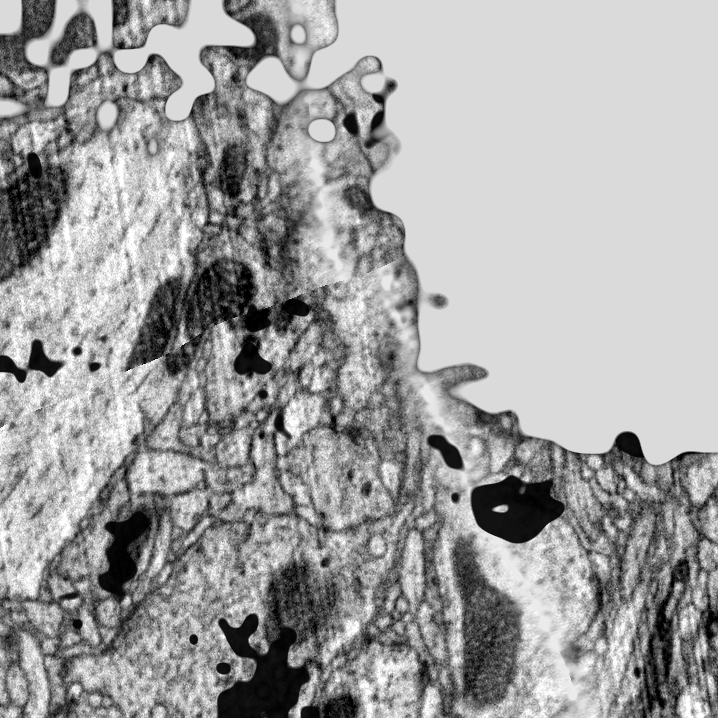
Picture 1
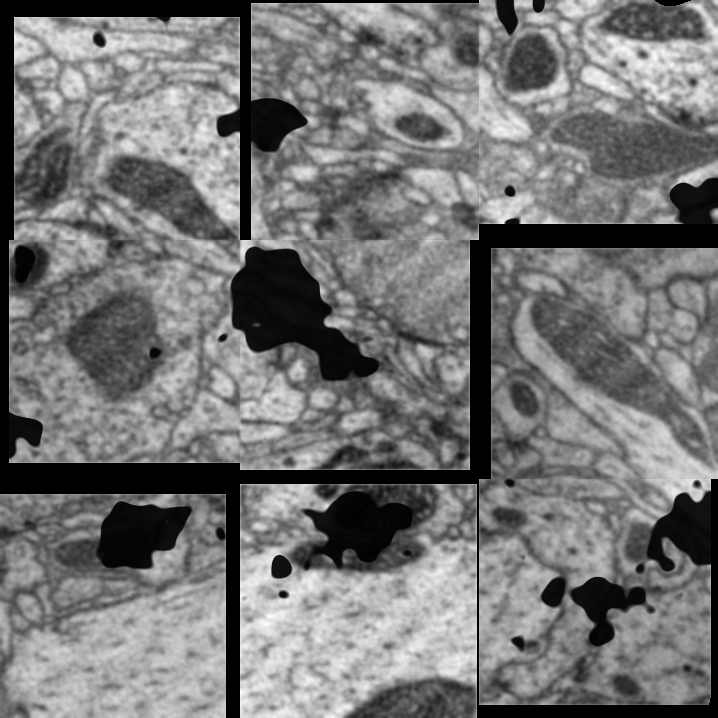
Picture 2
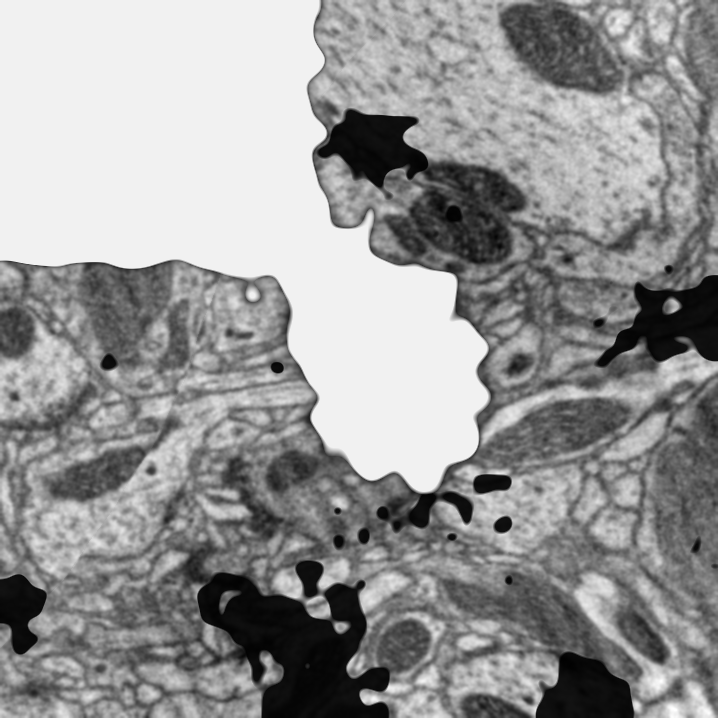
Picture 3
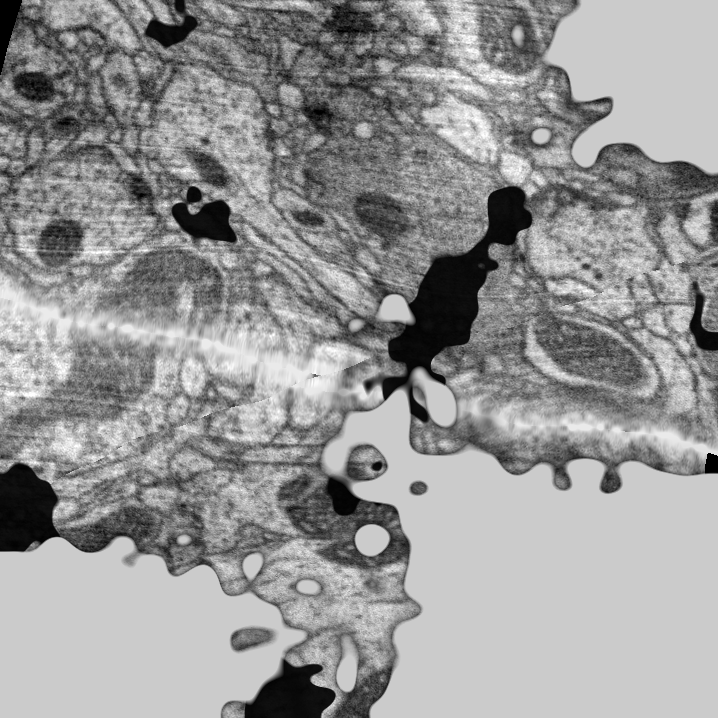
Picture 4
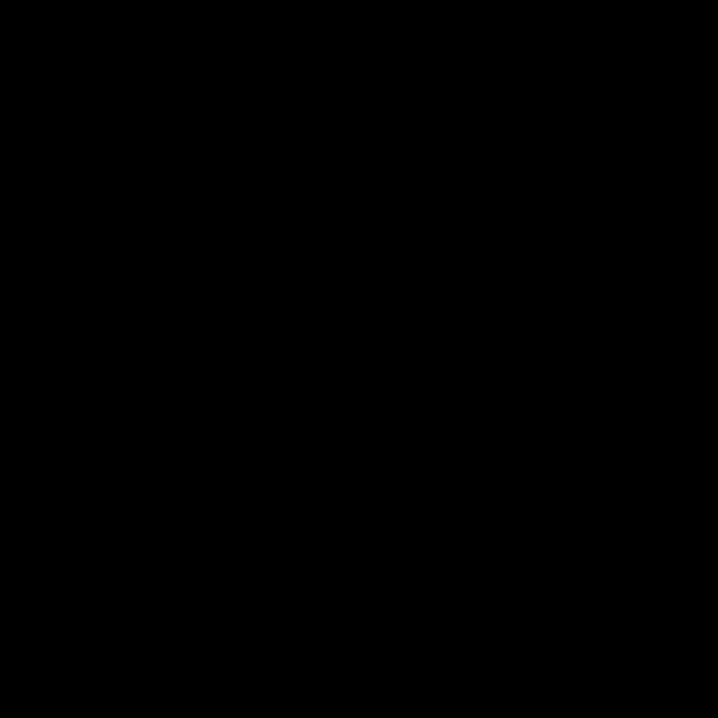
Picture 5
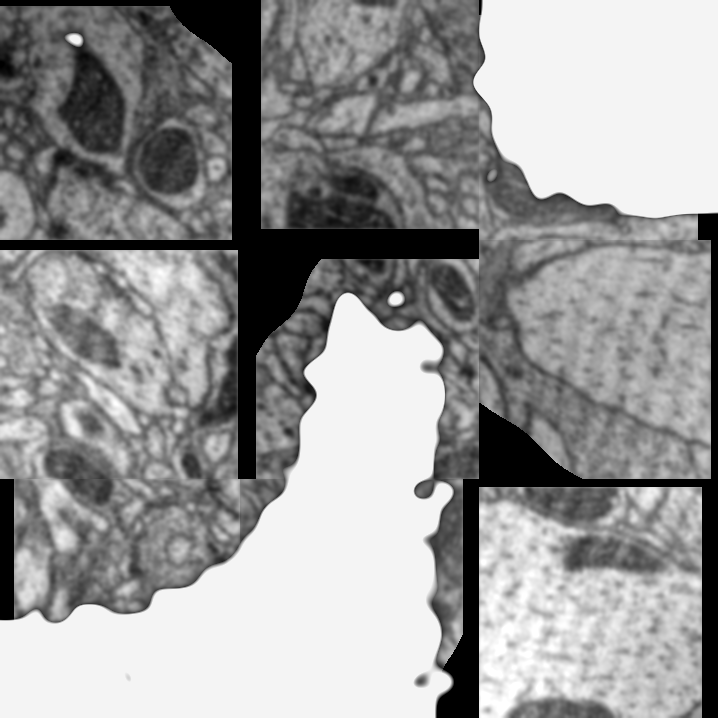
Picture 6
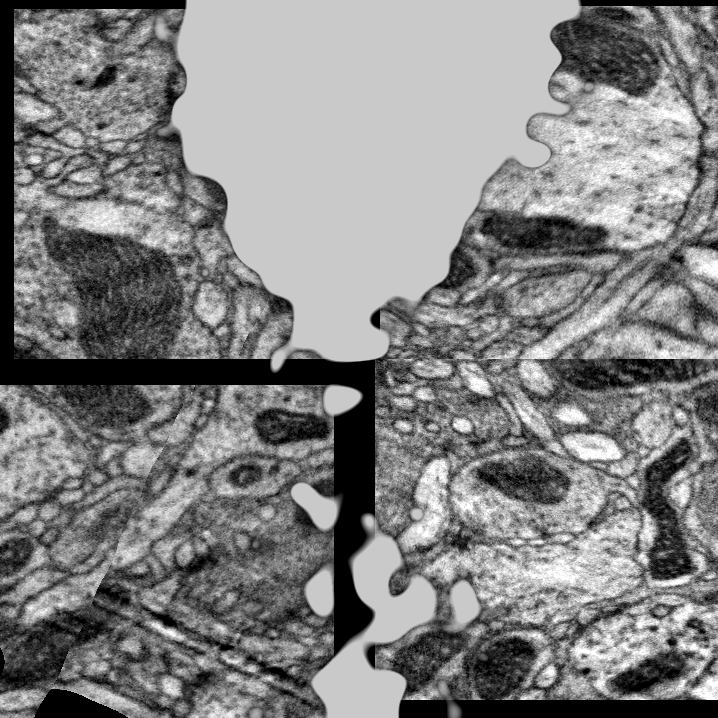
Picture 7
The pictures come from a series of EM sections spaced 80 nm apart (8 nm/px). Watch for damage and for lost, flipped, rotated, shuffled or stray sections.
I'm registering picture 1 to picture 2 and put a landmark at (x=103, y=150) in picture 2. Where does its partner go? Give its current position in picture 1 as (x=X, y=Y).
(x=506, y=691)

